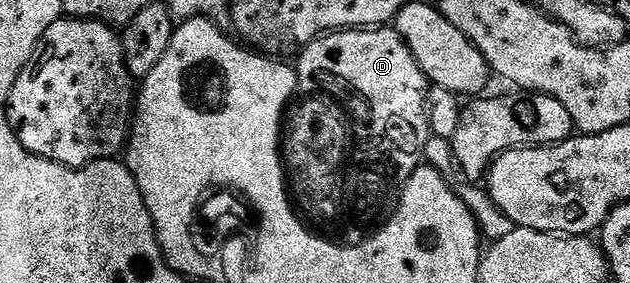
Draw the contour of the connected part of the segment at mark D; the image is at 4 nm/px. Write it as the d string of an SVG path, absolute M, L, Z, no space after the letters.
M395 27L329 32L310 42L299 53L294 67L297 81L304 82L311 76L320 80L325 72L336 80L345 80L368 103L364 120L356 118L352 121L352 129L358 134L356 151L378 150L378 163L381 164L384 154L390 150L396 170L402 170L402 176L408 180L412 171L421 167L430 135L430 85Z

